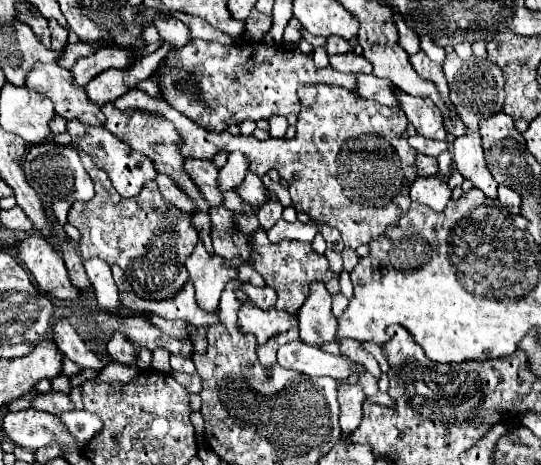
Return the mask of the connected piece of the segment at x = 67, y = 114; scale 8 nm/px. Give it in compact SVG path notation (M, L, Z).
M56 62L34 64L24 86L50 98L54 102L56 114L64 116L66 120L78 118L80 122L92 126L104 124L102 110L90 102L90 98L86 98L84 88L74 88L74 84L70 84L70 72Z

